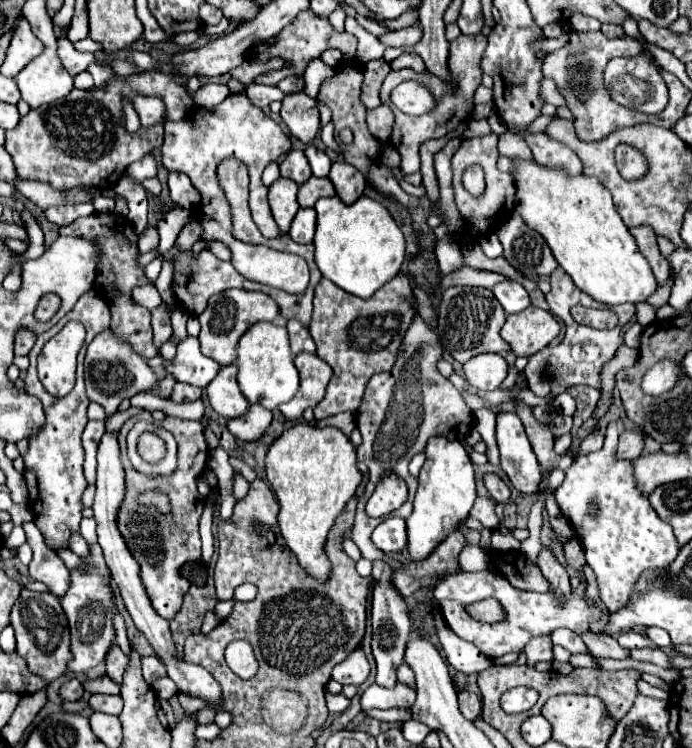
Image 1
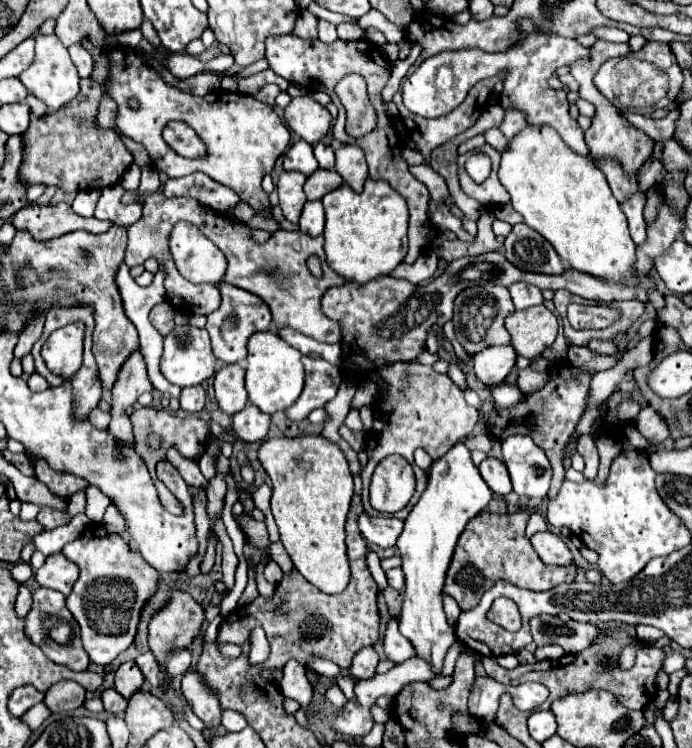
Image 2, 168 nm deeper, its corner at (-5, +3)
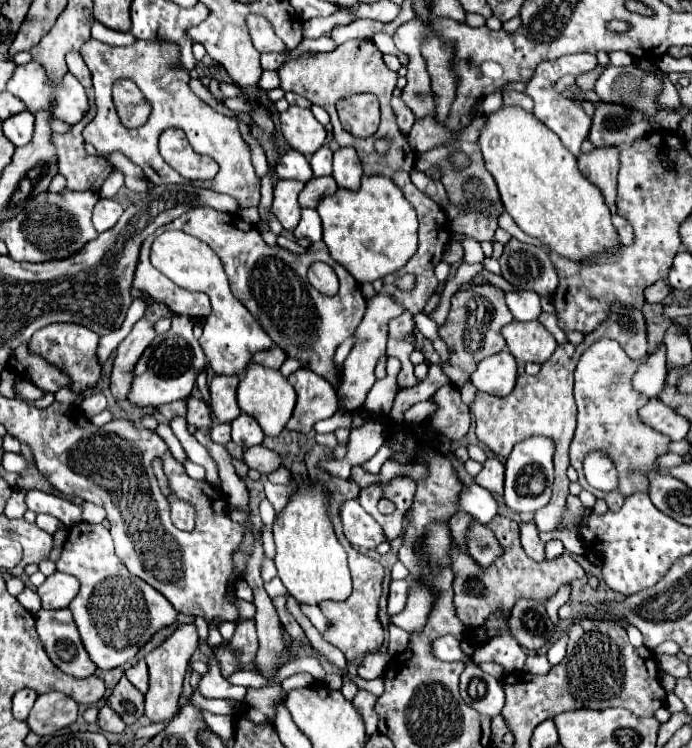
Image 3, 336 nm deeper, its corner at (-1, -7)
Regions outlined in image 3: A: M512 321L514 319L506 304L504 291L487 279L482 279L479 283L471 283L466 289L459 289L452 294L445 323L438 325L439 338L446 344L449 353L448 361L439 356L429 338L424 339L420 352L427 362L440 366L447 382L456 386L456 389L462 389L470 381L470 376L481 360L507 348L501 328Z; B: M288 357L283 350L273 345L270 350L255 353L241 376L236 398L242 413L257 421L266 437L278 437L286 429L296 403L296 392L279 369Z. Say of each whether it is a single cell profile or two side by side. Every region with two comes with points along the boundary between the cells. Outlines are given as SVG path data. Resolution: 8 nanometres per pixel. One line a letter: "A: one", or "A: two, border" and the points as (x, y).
A: one
B: two, border (250, 362), (264, 365), (278, 369)

